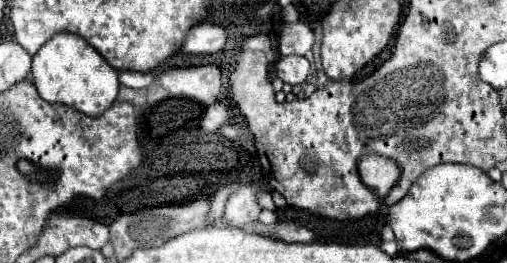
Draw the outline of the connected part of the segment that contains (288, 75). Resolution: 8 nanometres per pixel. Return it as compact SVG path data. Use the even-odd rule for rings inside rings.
M287 55L277 61L277 77L289 85L301 85L309 75L309 61L301 55Z

